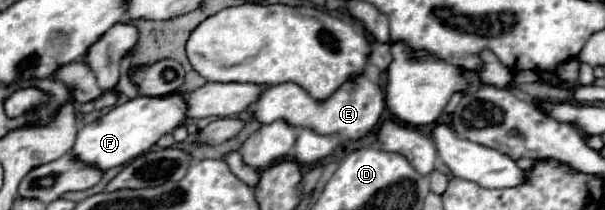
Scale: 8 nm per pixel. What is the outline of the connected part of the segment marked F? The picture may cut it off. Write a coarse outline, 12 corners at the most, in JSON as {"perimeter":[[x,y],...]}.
{"perimeter":[[186,95],[136,97],[78,129],[68,157],[98,171],[184,121]]}

